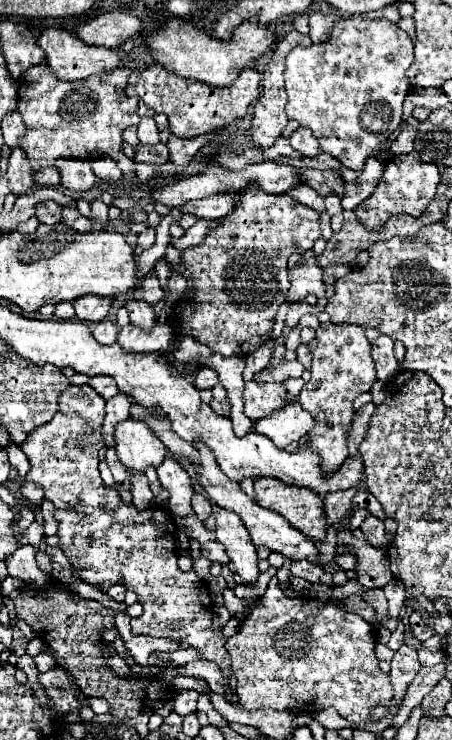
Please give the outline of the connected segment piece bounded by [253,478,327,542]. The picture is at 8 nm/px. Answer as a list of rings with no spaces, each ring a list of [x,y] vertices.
[[[255,478],[255,502],[263,508],[269,508],[273,512],[279,512],[289,520],[293,528],[303,532],[307,538],[321,542],[327,536],[327,520],[323,516],[323,500],[315,492],[309,492],[307,488],[289,488],[289,484],[281,484],[281,480],[273,478]]]

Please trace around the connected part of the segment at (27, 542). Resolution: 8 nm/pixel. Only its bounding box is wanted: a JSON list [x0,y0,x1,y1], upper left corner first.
[17,522,45,550]

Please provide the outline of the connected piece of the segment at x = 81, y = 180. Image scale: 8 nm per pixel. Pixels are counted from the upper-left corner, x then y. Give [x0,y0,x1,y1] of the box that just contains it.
[55,160,95,192]

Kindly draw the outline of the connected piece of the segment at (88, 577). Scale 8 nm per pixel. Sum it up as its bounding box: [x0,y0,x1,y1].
[19,384,231,696]

